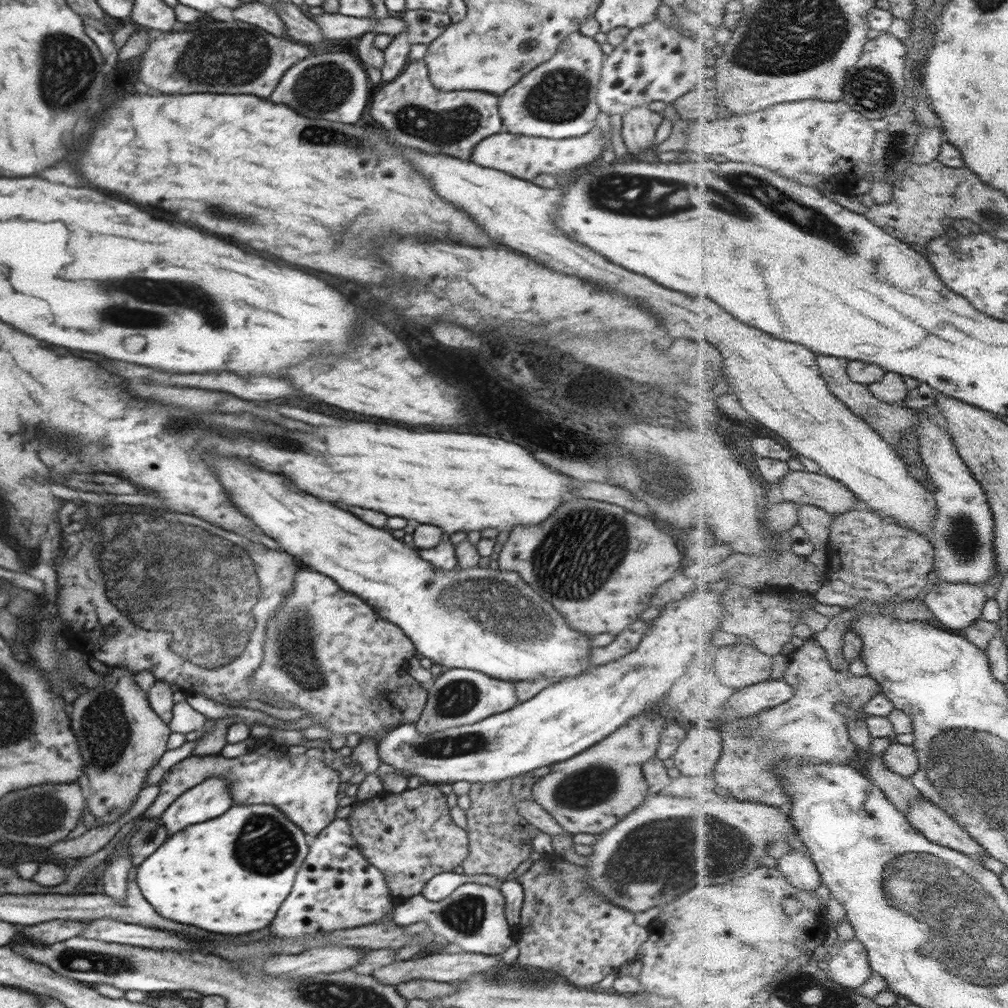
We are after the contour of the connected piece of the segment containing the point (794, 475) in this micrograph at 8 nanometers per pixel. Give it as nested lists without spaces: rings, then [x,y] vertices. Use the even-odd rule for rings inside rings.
[[[790,471],[778,484],[782,500],[803,504],[816,504],[840,516],[863,506],[859,496],[841,480],[824,472]]]

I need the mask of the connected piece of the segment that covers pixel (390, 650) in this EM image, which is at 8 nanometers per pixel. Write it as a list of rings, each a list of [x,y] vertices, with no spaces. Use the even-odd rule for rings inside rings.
[[[310,568],[308,570],[298,570],[296,571],[296,584],[294,584],[294,592],[284,600],[284,604],[280,606],[276,618],[268,620],[265,628],[266,642],[264,642],[264,658],[262,663],[259,664],[259,667],[254,670],[252,676],[250,676],[251,688],[260,694],[260,700],[264,703],[272,704],[271,700],[268,698],[269,692],[274,692],[276,695],[281,695],[285,702],[290,702],[295,704],[292,707],[304,708],[308,710],[309,714],[306,714],[306,717],[312,717],[316,721],[320,721],[319,726],[322,729],[330,731],[332,734],[360,734],[360,736],[376,736],[378,732],[384,731],[384,728],[396,728],[402,724],[412,724],[415,725],[420,719],[422,712],[424,710],[425,704],[427,703],[428,698],[428,689],[426,685],[419,683],[415,678],[410,676],[408,672],[409,661],[417,656],[415,647],[412,642],[407,638],[407,636],[397,628],[394,624],[386,621],[385,619],[380,618],[374,610],[364,600],[360,600],[358,596],[344,592],[336,586],[336,582],[332,582],[330,578],[322,576],[318,571],[314,571]],[[330,634],[334,634],[334,638],[366,638],[366,640],[330,640]]]

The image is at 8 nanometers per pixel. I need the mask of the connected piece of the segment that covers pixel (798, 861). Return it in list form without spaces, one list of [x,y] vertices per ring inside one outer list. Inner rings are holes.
[[[791,852],[778,860],[778,867],[786,874],[788,880],[800,890],[818,890],[822,886],[823,876],[812,855],[804,852]]]

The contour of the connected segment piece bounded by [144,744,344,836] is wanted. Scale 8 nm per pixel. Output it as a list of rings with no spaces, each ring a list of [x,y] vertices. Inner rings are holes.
[[[277,745],[277,748],[279,751],[277,751],[277,755],[260,755],[257,752],[249,751],[248,753],[245,753],[244,755],[240,755],[235,758],[226,758],[223,757],[221,754],[216,755],[210,755],[210,756],[198,756],[198,755],[190,755],[189,757],[185,758],[184,760],[178,762],[176,765],[172,766],[171,769],[166,773],[166,775],[163,777],[162,781],[159,784],[160,791],[159,795],[155,799],[155,801],[146,809],[144,816],[148,818],[156,818],[160,817],[161,814],[176,800],[183,792],[186,792],[189,788],[192,788],[193,786],[196,786],[197,784],[200,784],[204,779],[207,779],[208,777],[224,777],[229,784],[229,790],[231,792],[231,797],[236,805],[251,805],[251,804],[271,804],[272,806],[275,806],[276,808],[279,808],[294,824],[297,824],[304,832],[305,834],[310,834],[312,836],[316,836],[319,834],[320,831],[323,831],[324,828],[328,826],[334,819],[335,819],[335,812],[337,811],[337,806],[339,805],[339,799],[342,795],[342,789],[344,785],[340,782],[340,770],[334,770],[331,767],[326,766],[324,764],[324,756],[322,757],[313,757],[312,759],[308,759],[306,755],[300,754],[300,755],[287,755],[287,753],[280,752],[281,747],[286,746],[279,746]]]

